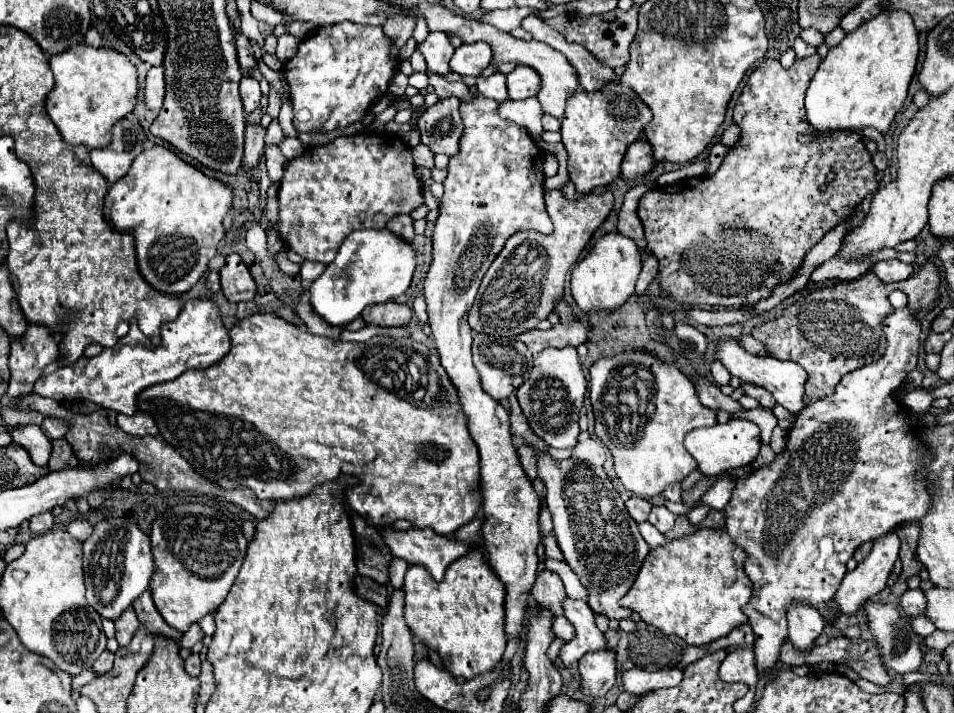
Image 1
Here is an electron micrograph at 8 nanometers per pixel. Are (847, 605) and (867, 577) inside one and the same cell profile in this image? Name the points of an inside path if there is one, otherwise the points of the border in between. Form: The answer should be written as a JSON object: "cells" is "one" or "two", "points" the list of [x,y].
{"cells":"one","points":[[858,591]]}

